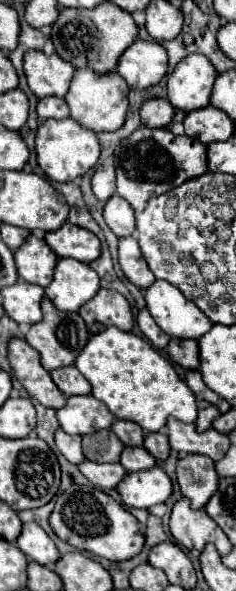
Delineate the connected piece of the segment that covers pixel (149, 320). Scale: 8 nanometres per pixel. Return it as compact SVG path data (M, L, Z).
M147 308L139 310L139 316L137 316L137 324L141 328L141 332L149 338L149 342L155 346L155 348L165 348L169 344L169 336L155 324L153 316L149 314Z

